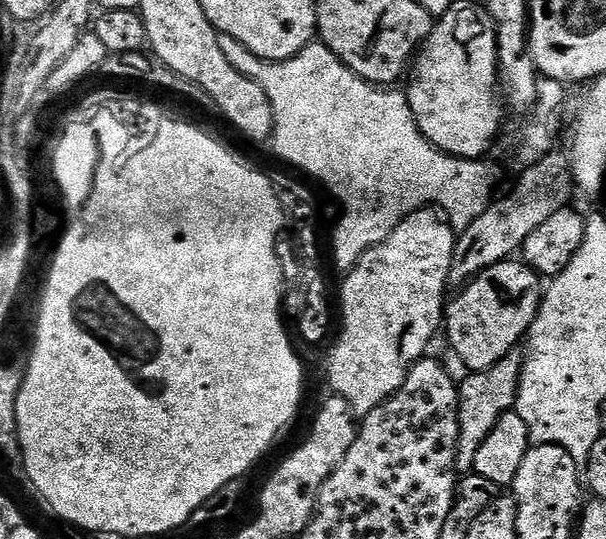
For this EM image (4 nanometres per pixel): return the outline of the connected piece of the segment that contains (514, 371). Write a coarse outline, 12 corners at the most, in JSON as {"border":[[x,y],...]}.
{"border":[[512,352],[461,379],[459,471],[514,410],[523,361]]}

